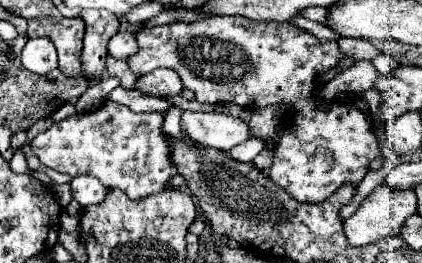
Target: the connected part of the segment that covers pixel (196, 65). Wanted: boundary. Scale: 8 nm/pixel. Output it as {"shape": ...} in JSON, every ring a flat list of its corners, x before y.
{"shape":[[212,16,198,22,174,22,164,26,142,28,136,32,138,52,128,56,128,66,136,76,144,76,156,68,176,70,184,88,196,94,202,104,238,104,250,110,266,106,286,108,286,128,280,144,274,146,274,162,268,170,268,178,280,186,288,196,298,202,320,204,328,200,342,184,358,186,370,162,380,156,378,138,374,134,374,124,366,112,362,112,348,94,338,94,326,100,318,80,334,70,346,70,356,64,356,58,346,56,338,42,320,40,308,30,302,30,290,22,256,22,246,16]]}

